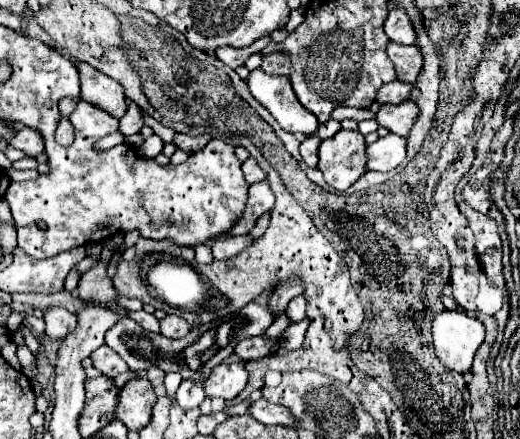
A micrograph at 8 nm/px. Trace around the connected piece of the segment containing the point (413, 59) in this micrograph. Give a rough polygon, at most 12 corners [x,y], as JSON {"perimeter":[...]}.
{"perimeter":[[389,42],[397,80],[413,84],[423,58],[417,46]]}

